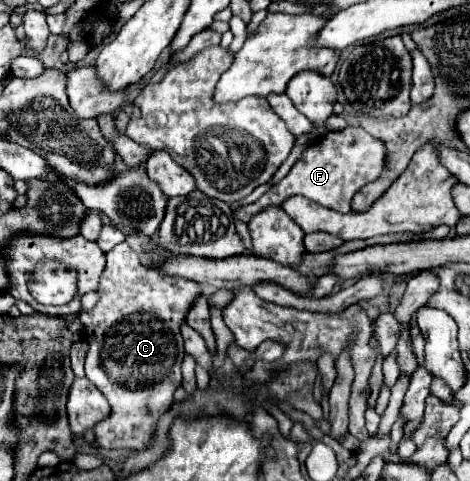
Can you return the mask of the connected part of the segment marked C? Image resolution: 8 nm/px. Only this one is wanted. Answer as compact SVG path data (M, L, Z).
M120 243L106 253L106 269L96 291L100 299L94 309L80 313L84 339L90 343L86 355L86 377L104 393L112 407L110 417L94 427L96 443L104 449L144 451L156 433L158 417L170 409L172 395L182 383L180 365L184 357L184 341L180 327L194 301L202 295L202 287L190 279L172 277L148 267L142 257L128 247L128 243Z

